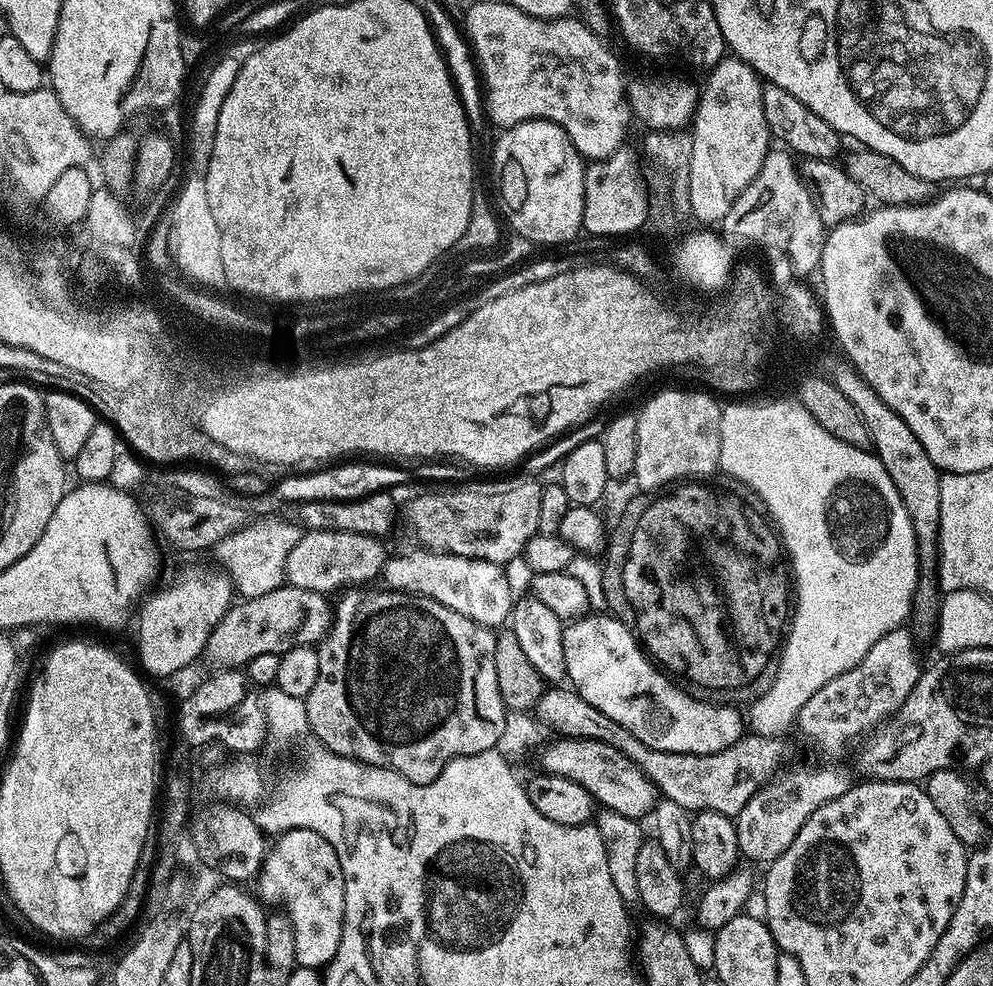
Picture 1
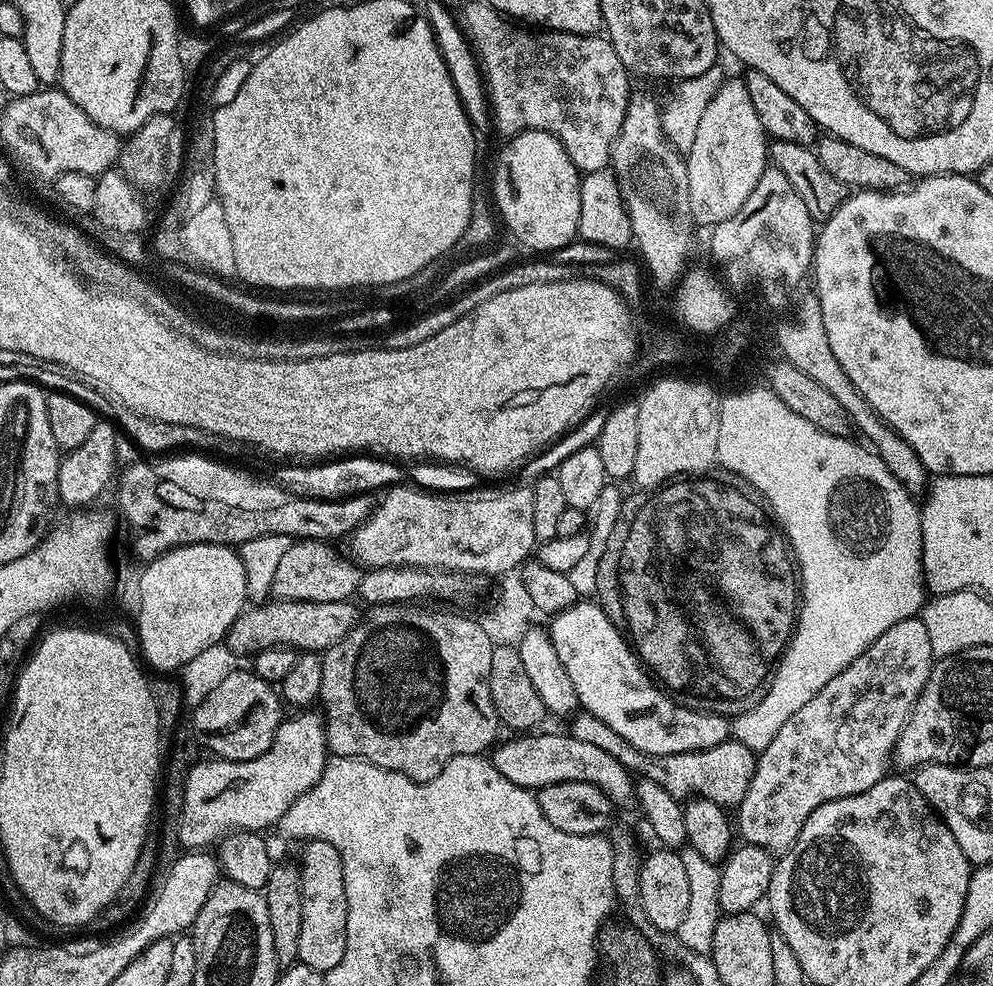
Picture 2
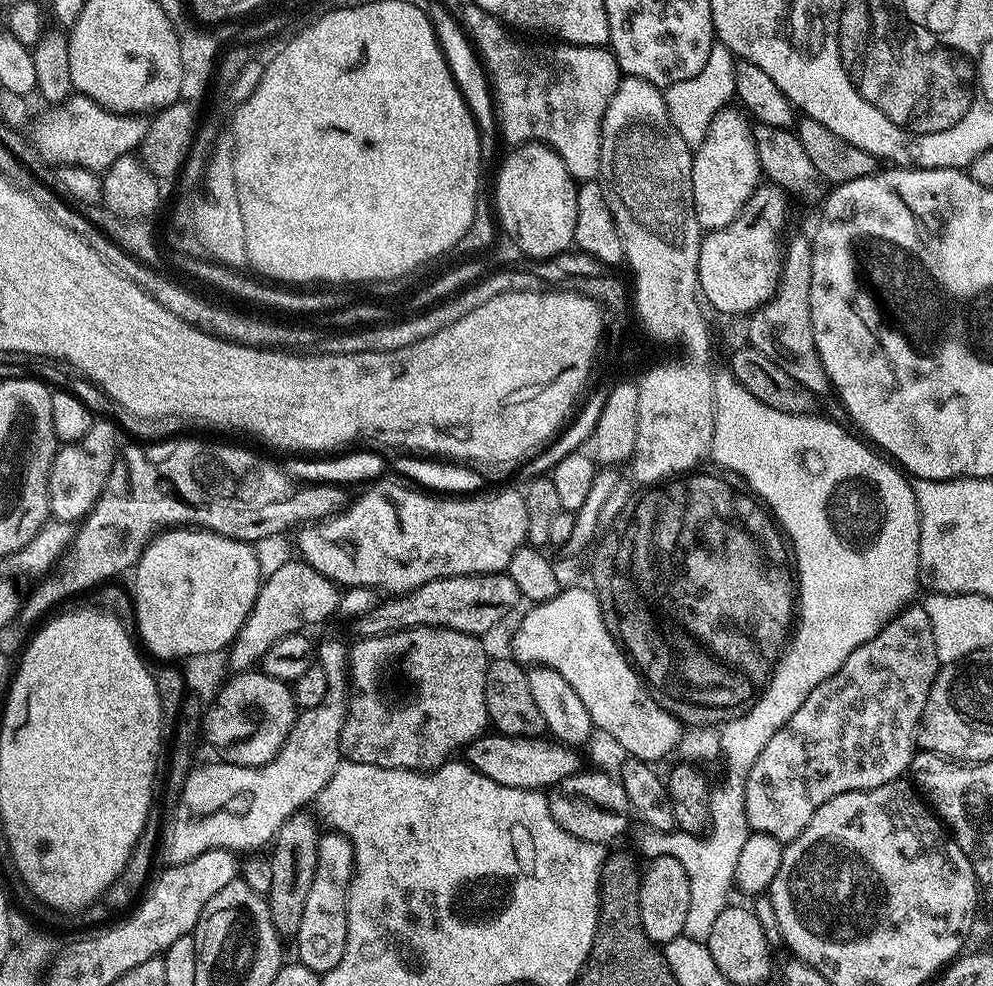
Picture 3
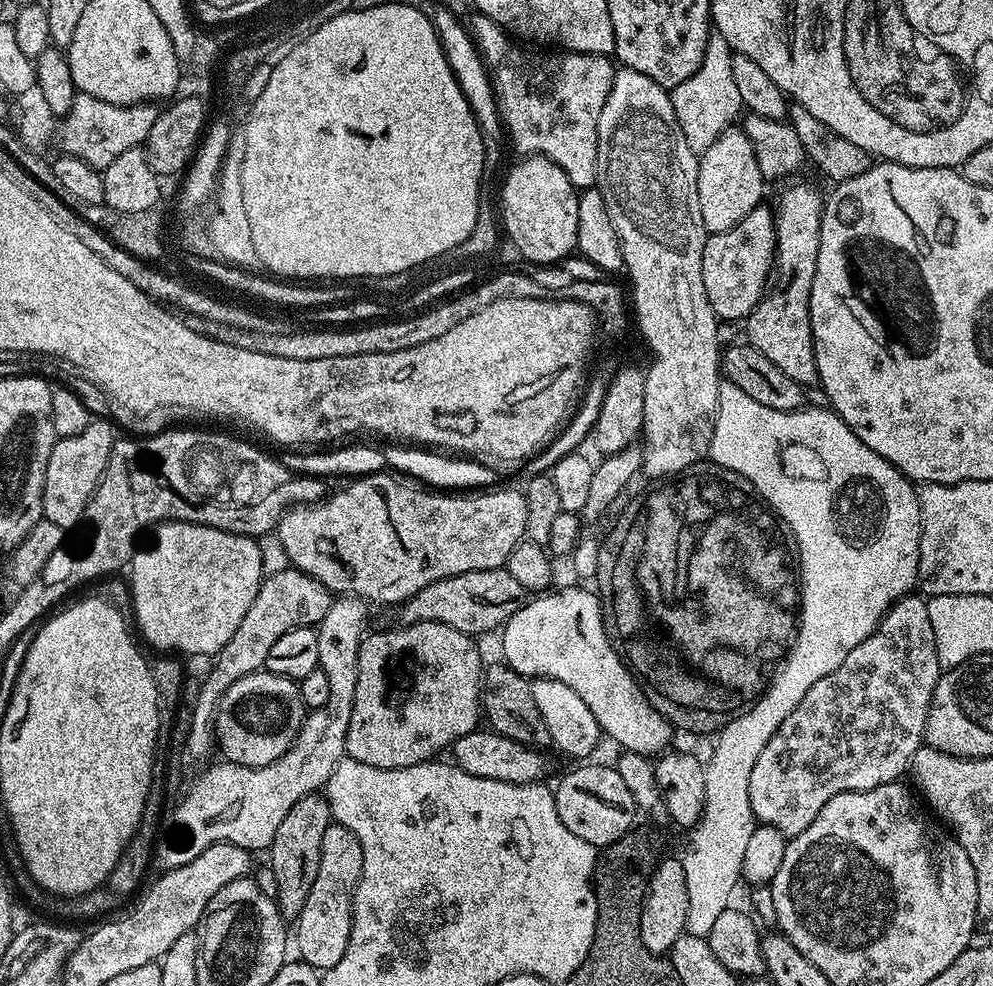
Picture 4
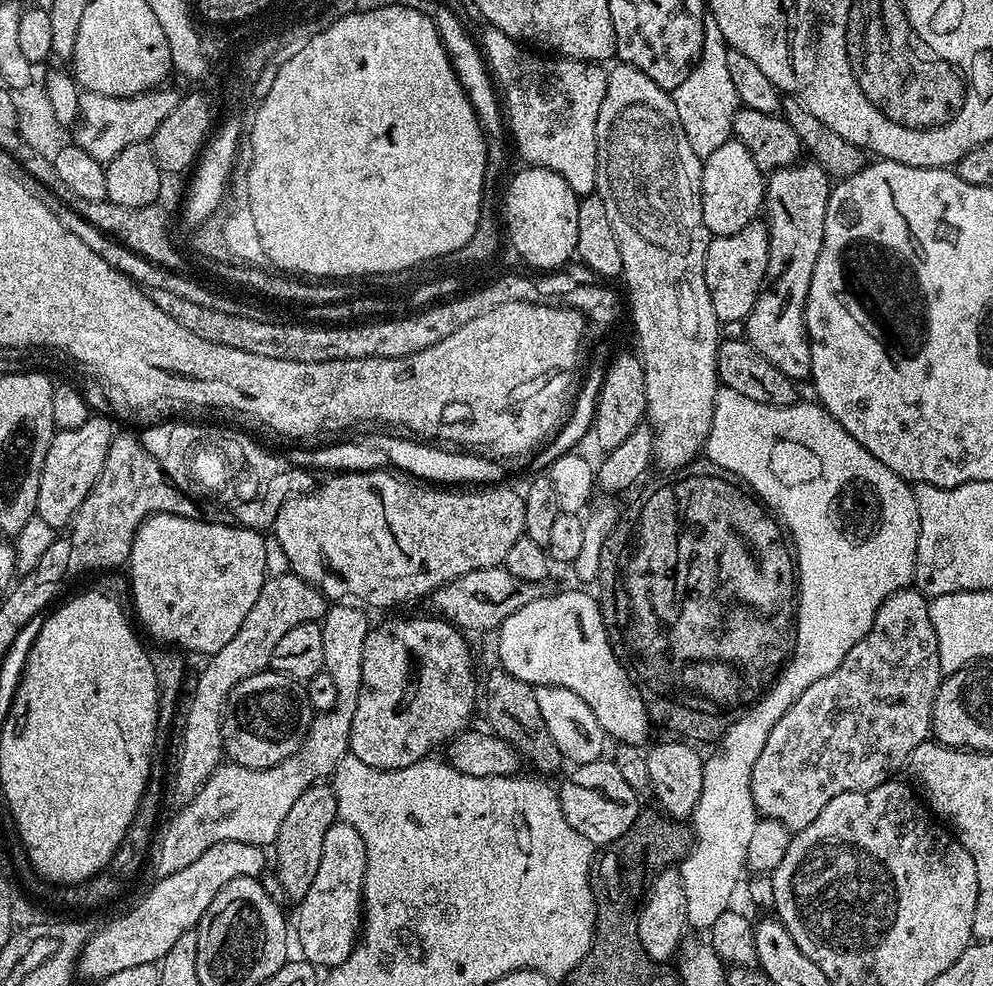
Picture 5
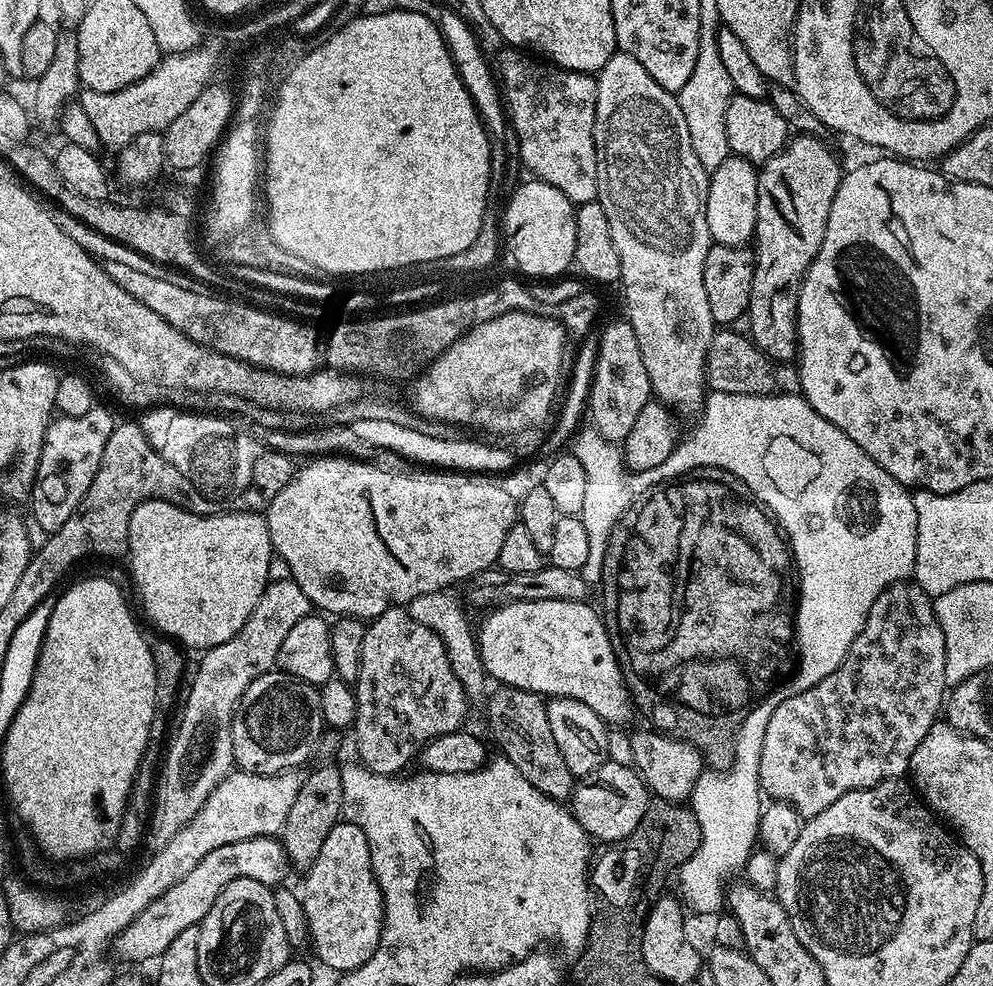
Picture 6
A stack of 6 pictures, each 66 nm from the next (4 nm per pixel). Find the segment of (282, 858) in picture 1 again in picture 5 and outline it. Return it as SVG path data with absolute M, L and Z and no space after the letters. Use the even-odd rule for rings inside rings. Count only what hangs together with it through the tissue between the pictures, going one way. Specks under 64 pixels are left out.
M337 822L326 830L326 842L322 842L322 863L318 866L318 874L306 890L306 898L299 901L300 921L294 924L294 936L300 939L299 955L317 969L331 970L350 958L352 949L356 946L358 933L362 928L362 897L364 894L364 879L366 878L366 842L362 842L362 834L354 830L354 826Z

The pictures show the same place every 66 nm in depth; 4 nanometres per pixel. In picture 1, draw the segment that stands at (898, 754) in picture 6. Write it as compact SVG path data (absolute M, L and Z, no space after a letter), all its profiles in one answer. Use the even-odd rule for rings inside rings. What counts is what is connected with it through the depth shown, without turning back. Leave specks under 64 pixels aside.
M904 626L884 634L874 646L870 647L870 650L866 651L862 662L858 662L853 668L846 670L846 674L838 674L838 678L830 678L830 682L826 682L826 686L822 686L822 690L818 690L818 694L814 694L814 698L810 698L810 702L806 702L806 706L802 706L802 710L796 715L795 727L800 728L801 734L822 755L842 755L856 739L859 741L861 738L867 737L875 732L884 721L891 720L902 706L902 702L906 702L906 698L910 698L910 690L914 690L922 671L920 656L916 653L916 643L918 643L917 637ZM808 764L805 768L788 768L772 777L767 784L763 784L742 806L742 810L734 817L738 846L741 857L753 865L767 866L778 859L785 850L798 838L798 830L806 826L810 814L818 810L826 802L834 798L842 798L846 790L852 787L853 777L848 777L848 772L840 764Z

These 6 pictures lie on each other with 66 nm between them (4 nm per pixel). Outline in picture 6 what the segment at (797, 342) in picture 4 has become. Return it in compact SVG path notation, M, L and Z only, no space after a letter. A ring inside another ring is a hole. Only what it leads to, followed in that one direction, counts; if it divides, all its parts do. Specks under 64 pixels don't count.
M793 135L781 152L759 165L756 177L756 265L754 282L750 282L746 332L752 343L772 362L792 362L797 359L798 294L804 275L822 246L830 206L840 185L842 167L820 143L814 136Z

